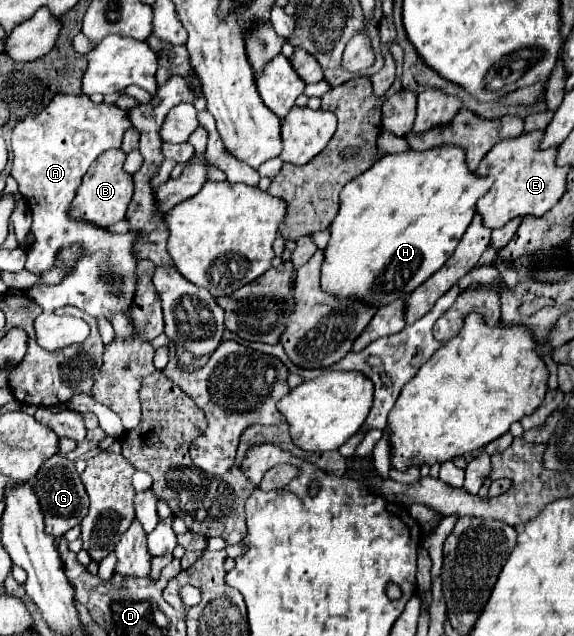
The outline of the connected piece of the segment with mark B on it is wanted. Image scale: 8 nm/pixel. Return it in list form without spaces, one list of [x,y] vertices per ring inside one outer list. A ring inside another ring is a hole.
[[[108,149],[108,153],[102,153],[96,159],[96,163],[84,175],[82,185],[78,187],[76,199],[72,203],[72,217],[74,219],[84,219],[84,221],[90,221],[90,223],[100,225],[100,227],[110,227],[110,225],[114,225],[114,223],[118,223],[120,219],[126,217],[128,205],[130,205],[130,199],[132,199],[132,193],[134,193],[134,181],[132,181],[132,175],[124,173],[124,169],[122,169],[124,159],[126,159],[126,153],[122,149]]]

